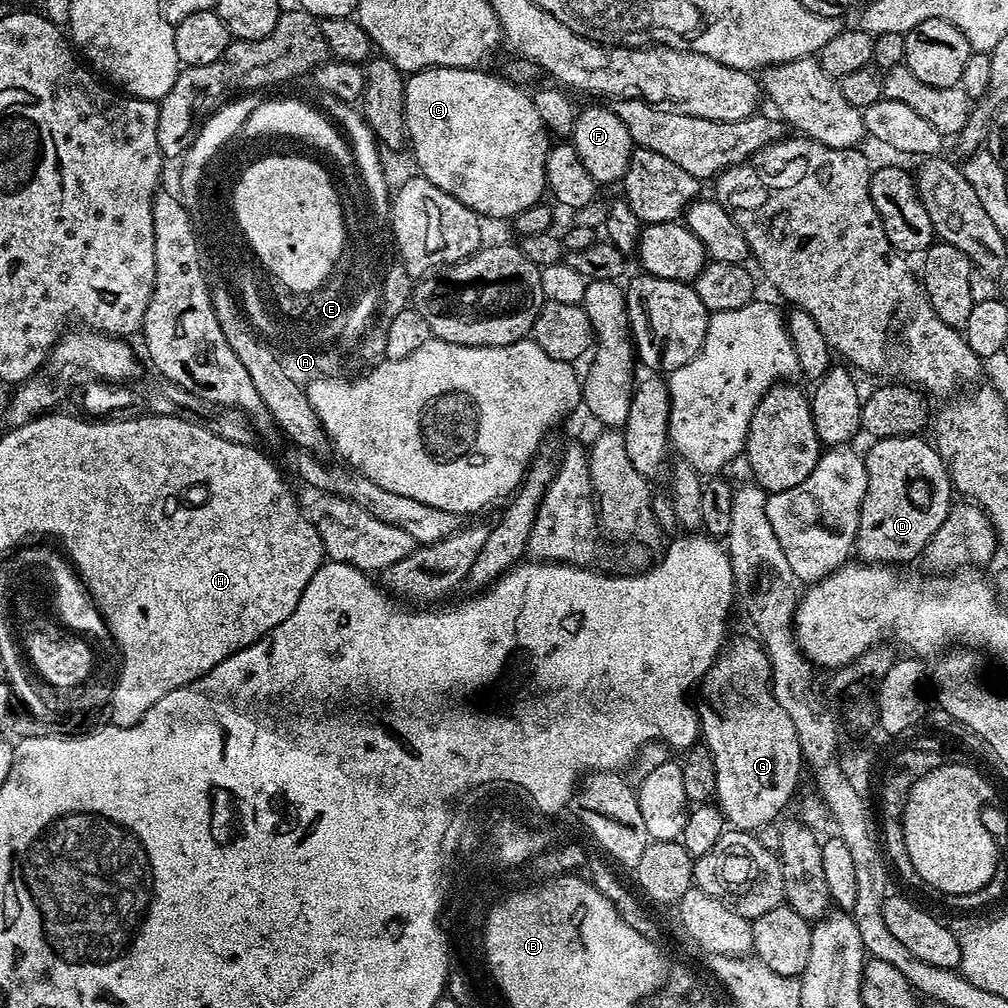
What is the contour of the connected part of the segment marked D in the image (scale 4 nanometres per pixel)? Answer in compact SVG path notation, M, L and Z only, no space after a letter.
M920 434L882 436L873 439L868 453L863 453L868 481L865 496L861 500L854 552L865 564L911 565L908 563L923 553L930 538L934 538L938 526L946 522L946 514L954 503L952 480L948 477L948 467L944 465L944 459L936 453L935 447L929 441L927 444L922 437Z

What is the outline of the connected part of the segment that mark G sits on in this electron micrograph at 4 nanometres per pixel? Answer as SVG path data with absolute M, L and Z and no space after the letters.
M759 639L752 640L736 640L727 645L716 657L710 666L710 670L705 674L702 681L704 687L704 701L699 701L698 711L700 713L700 730L702 733L702 744L708 748L713 756L714 769L717 775L717 788L714 797L715 803L724 814L724 819L733 829L743 830L745 832L755 833L756 829L773 823L777 819L776 815L783 810L788 804L788 799L796 792L796 783L800 780L800 768L802 769L802 757L800 755L800 747L798 746L798 734L794 732L794 722L790 722L790 718L786 714L786 710L782 710L782 706L778 706L778 702L774 698L770 687L770 669L768 667L768 656Z

